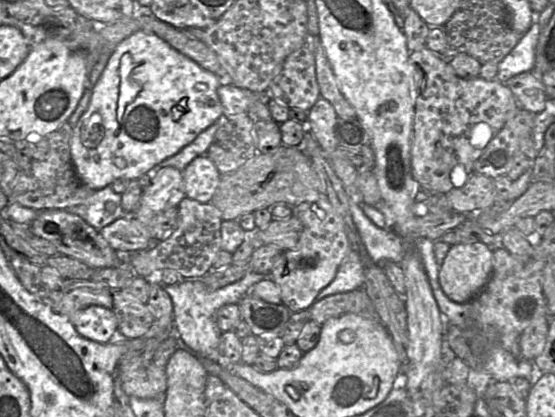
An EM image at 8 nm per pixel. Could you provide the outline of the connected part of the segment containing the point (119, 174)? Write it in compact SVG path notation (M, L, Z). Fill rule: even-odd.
M137 31L118 43L111 54L99 80L95 84L87 110L73 127L70 139L71 158L79 179L92 190L99 190L111 185L117 179L138 179L143 174L153 172L154 168L178 153L190 144L202 131L224 117L223 108L217 94L218 87L222 85L220 79L213 73L203 69L195 61L172 48L158 36L144 31Z

